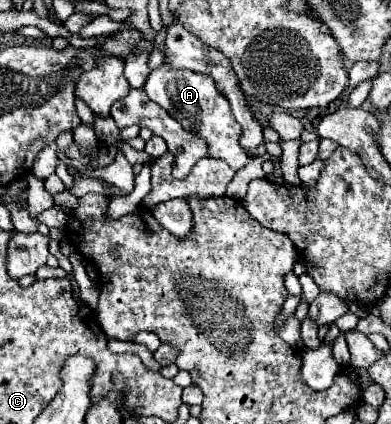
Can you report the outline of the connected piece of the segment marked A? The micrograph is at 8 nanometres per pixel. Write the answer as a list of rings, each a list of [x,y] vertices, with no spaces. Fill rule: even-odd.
[[[159,65],[151,71],[145,91],[151,101],[159,103],[171,117],[175,117],[185,129],[195,131],[205,137],[209,145],[209,153],[215,159],[223,159],[231,165],[231,169],[239,171],[247,165],[247,155],[243,155],[243,149],[239,147],[239,125],[231,117],[229,101],[215,89],[215,83],[207,73],[195,73],[189,69],[171,69],[171,65]]]

